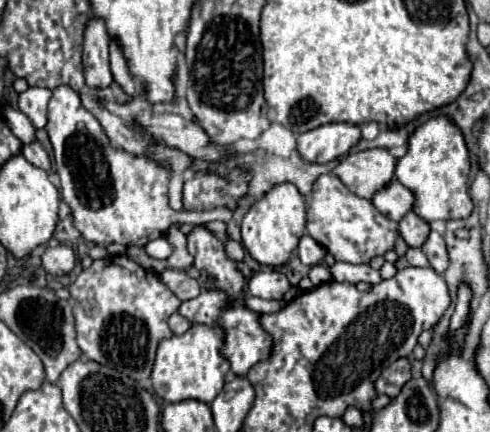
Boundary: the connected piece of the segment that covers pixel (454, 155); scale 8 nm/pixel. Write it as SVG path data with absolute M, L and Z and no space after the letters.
M439 115L417 127L409 137L409 151L397 161L395 177L415 195L413 211L431 223L437 219L467 219L471 215L473 201L467 189L469 171L471 161L461 129L447 115Z

